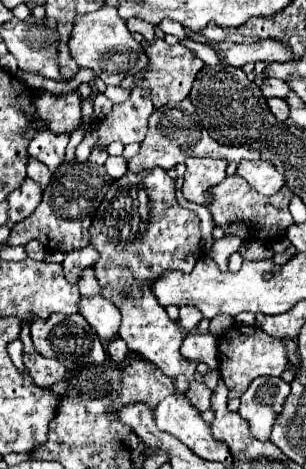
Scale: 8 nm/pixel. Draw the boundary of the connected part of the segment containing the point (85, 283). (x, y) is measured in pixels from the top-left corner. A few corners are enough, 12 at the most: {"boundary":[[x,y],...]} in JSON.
{"boundary":[[84,268],[76,286],[82,298],[102,296],[94,268]]}

